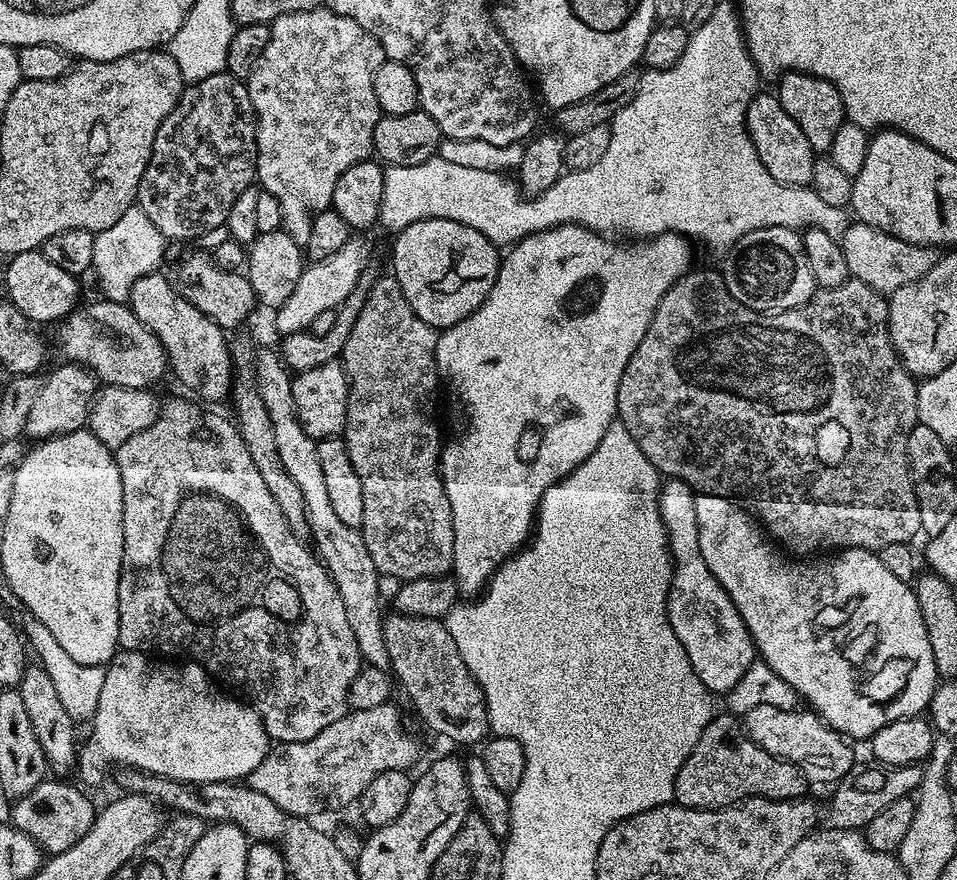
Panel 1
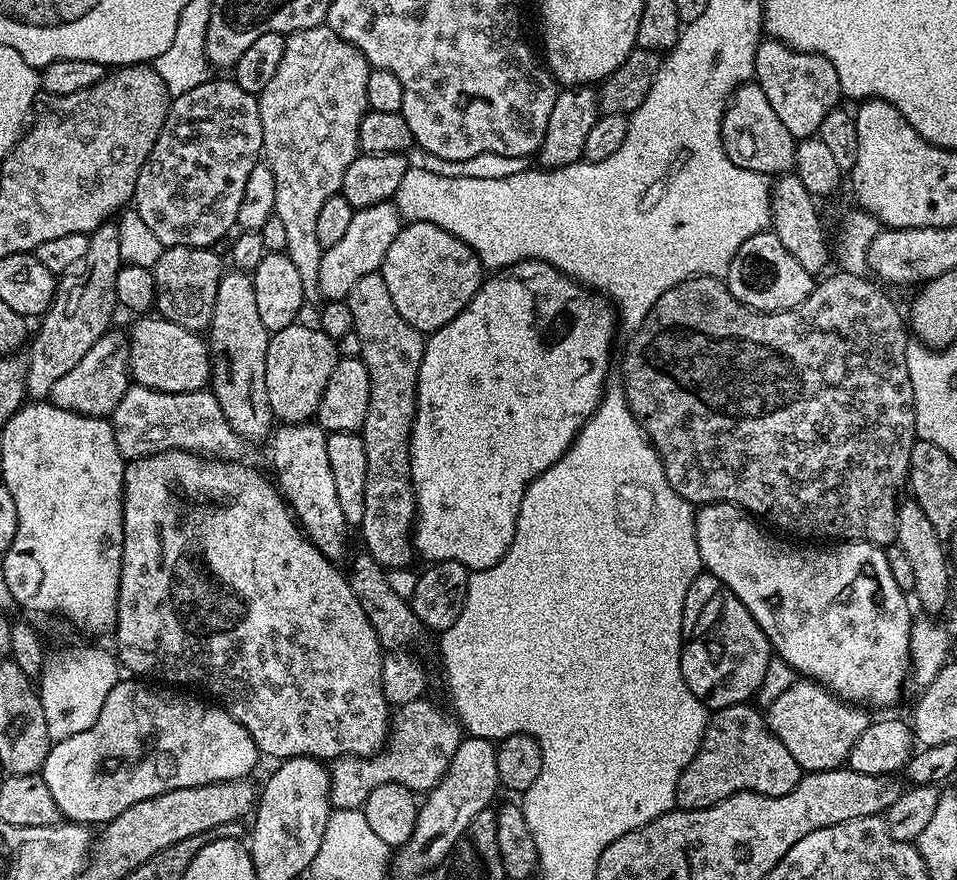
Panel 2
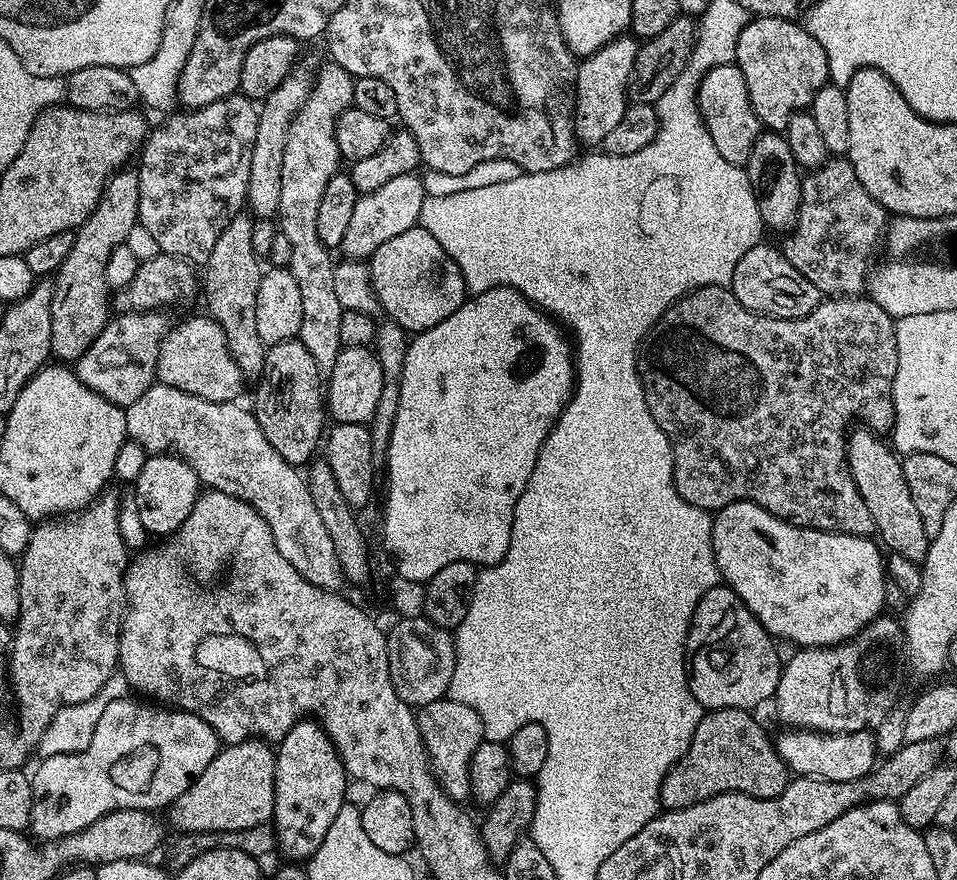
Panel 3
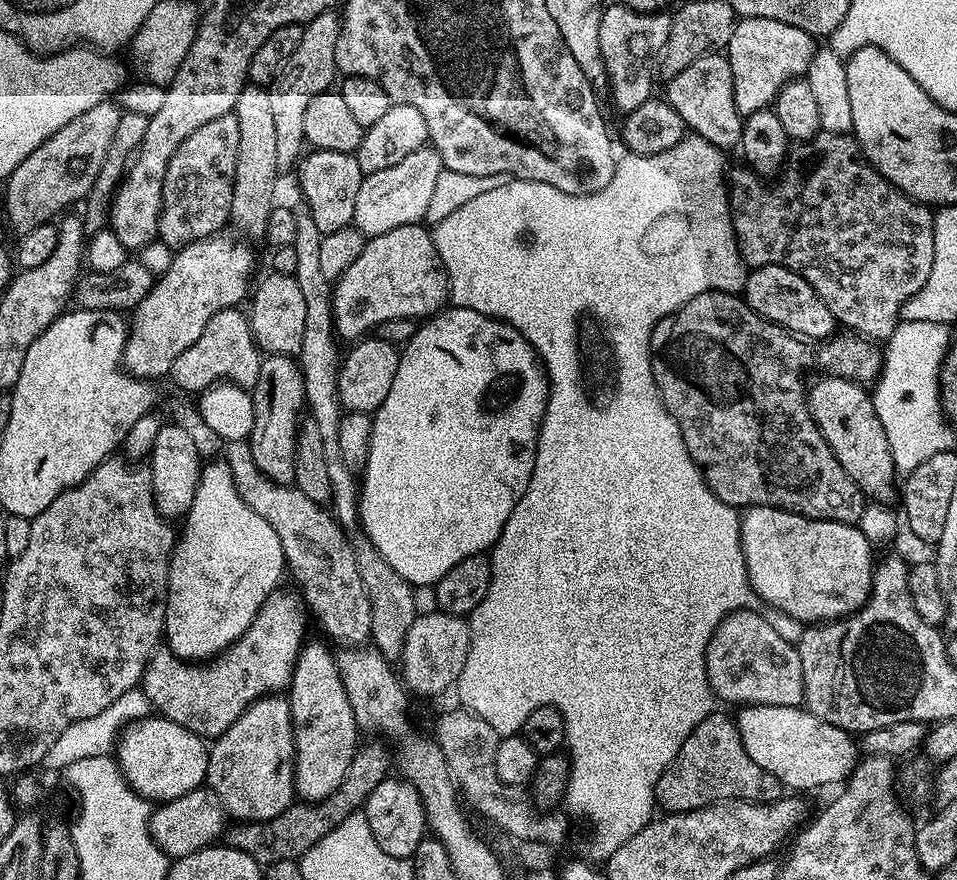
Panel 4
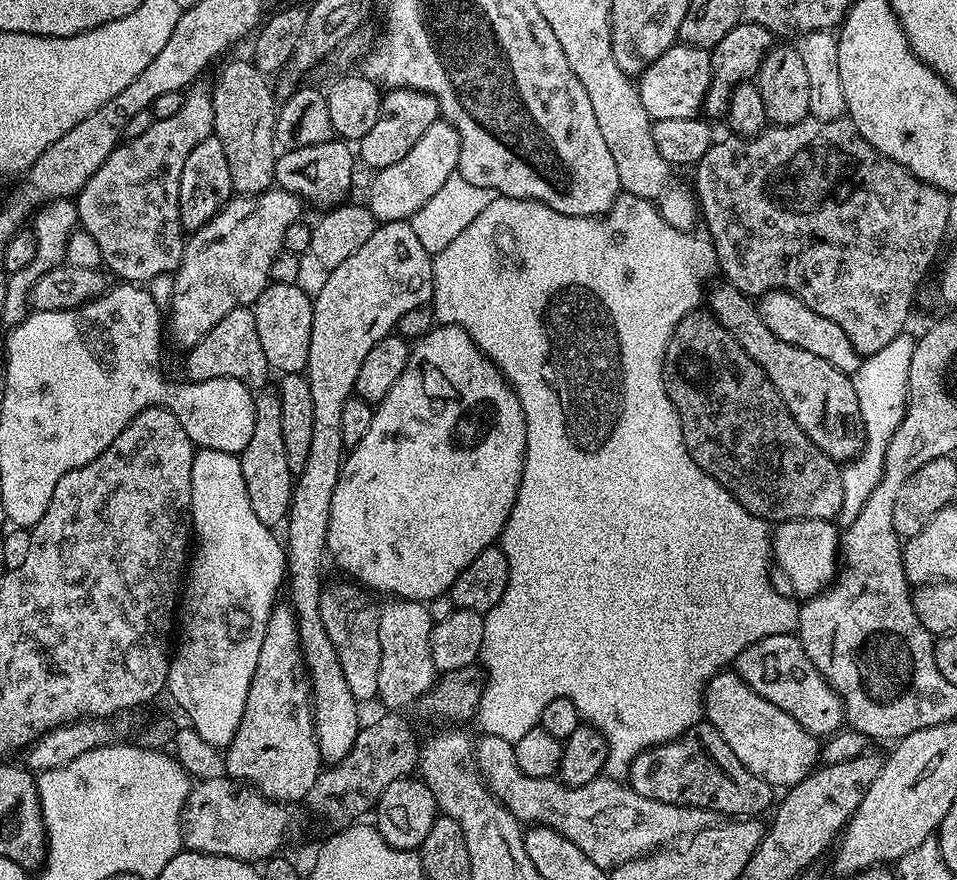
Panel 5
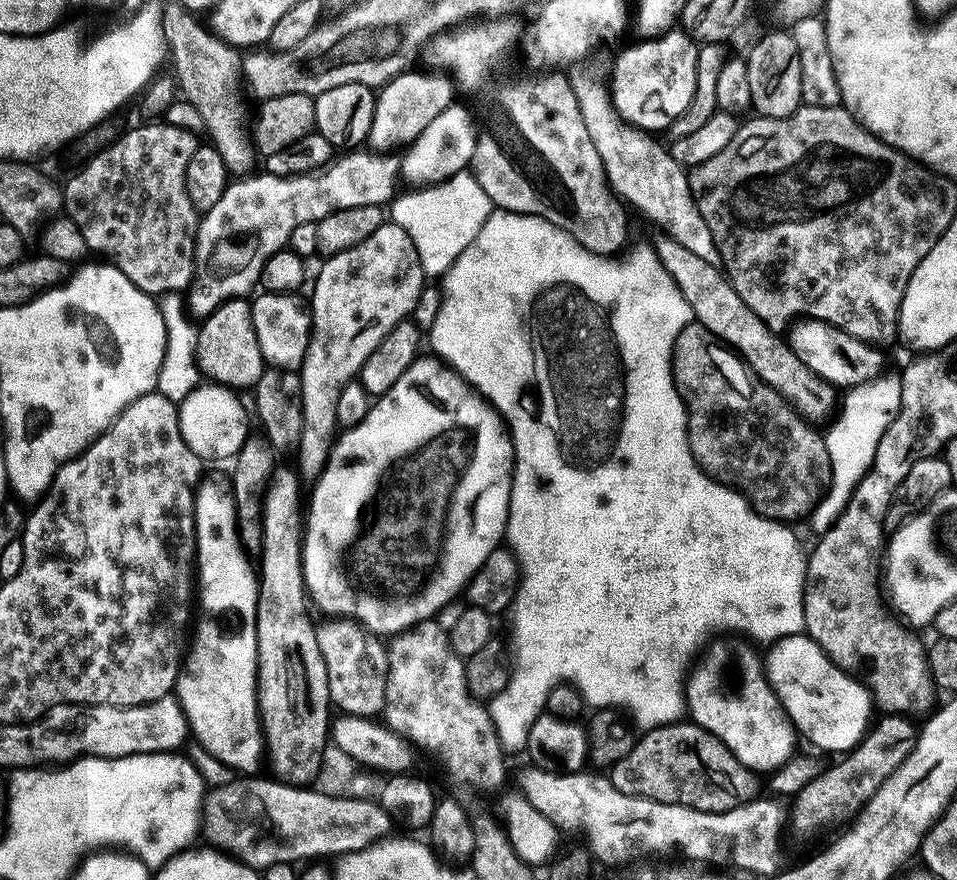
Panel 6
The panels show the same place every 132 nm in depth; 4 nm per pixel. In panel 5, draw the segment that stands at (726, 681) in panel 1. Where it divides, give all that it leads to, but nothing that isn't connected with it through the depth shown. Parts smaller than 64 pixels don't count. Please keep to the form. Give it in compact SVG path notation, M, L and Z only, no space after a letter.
M795 635L767 636L754 642L736 657L734 668L753 692L757 692L762 698L766 698L774 706L778 706L778 710L793 716L804 729L817 738L827 738L833 735L845 723L844 705L840 702L839 694L828 685L826 678L804 653L804 647Z

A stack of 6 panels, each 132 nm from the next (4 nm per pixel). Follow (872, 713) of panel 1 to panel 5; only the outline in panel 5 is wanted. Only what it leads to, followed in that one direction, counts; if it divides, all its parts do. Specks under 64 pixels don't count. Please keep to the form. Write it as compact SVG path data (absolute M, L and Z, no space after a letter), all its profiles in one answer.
M786 520L775 525L770 536L772 556L775 563L776 560L780 563L785 578L792 580L792 588L797 592L797 597L817 596L835 581L841 533L838 528L836 532L834 525L822 520Z

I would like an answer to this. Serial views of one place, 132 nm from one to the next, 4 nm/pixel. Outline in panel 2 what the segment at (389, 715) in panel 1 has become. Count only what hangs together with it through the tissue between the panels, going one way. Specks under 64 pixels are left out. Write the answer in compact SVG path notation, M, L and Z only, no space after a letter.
M428 698L399 705L391 717L388 743L385 744L383 752L378 752L376 755L367 758L342 756L331 765L328 782L331 807L333 809L360 808L365 798L370 794L370 790L374 790L374 786L382 786L383 784L405 784L414 794L431 792L432 788L438 786L441 778L448 773L448 768L452 764L452 759L458 750L461 739L462 728L457 717L452 714L447 716L438 705L431 704Z

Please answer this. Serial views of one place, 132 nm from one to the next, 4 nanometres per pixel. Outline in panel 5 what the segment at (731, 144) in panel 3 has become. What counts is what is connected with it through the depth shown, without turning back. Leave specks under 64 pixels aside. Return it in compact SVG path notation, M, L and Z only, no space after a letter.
M676 42L657 60L651 61L638 76L640 101L653 121L662 118L699 117L712 81L712 57L707 48Z

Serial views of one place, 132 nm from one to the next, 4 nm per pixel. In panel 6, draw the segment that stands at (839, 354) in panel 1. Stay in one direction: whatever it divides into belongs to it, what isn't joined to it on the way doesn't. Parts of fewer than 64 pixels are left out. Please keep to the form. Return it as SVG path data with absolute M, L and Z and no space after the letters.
M693 322L684 327L684 329L681 330L681 332L678 334L678 338L674 342L674 350L672 351L672 381L676 383L676 389L678 390L678 394L684 403L684 410L688 414L688 445L690 446L690 454L694 457L694 459L696 459L696 465L698 465L703 470L703 472L705 472L706 475L710 477L711 480L716 480L719 482L719 484L725 484L725 486L728 488L735 488L736 491L739 492L745 500L747 500L748 505L750 505L758 513L759 516L765 516L767 520L779 520L781 522L793 522L792 520L800 520L804 515L807 514L807 512L809 515L809 513L815 509L816 505L824 499L824 493L827 492L828 485L832 482L832 454L826 450L823 435L821 435L819 431L816 433L815 430L812 429L815 427L810 426L809 421L805 420L804 417L801 416L800 413L797 412L796 409L793 408L792 405L789 404L783 396L777 394L771 386L763 382L757 383L748 365L740 359L739 355L737 355L733 349L721 343L717 336L715 336L710 330L706 330L706 326L702 326L701 324Z

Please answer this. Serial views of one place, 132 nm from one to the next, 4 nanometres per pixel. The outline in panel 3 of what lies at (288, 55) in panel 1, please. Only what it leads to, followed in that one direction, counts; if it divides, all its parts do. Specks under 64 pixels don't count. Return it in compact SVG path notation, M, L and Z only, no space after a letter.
M331 62L325 64L321 72L315 73L312 92L304 99L303 106L296 111L296 117L288 127L286 150L282 154L282 198L278 213L278 228L290 240L290 262L287 269L294 274L298 282L298 290L302 293L302 326L298 339L304 343L306 350L310 350L314 362L318 362L321 373L327 374L332 371L342 347L338 326L342 326L342 314L345 309L338 302L338 294L334 294L336 264L334 259L332 260L333 253L318 238L316 223L318 222L318 202L322 202L322 190L326 190L326 182L330 182L330 178L336 175L342 164L336 141L336 120L347 108L353 107L352 82L354 78L346 70L342 70L342 66Z

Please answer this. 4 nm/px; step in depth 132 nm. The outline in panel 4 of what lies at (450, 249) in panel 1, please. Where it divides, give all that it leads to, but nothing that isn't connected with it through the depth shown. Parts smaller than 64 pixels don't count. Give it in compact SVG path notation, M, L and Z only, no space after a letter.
M423 223L407 224L398 226L398 230L371 237L365 243L362 254L358 254L351 266L341 272L332 289L332 326L341 341L355 342L367 337L382 322L390 322L390 318L416 320L420 316L431 317L441 311L449 300L448 275L432 241L431 231Z

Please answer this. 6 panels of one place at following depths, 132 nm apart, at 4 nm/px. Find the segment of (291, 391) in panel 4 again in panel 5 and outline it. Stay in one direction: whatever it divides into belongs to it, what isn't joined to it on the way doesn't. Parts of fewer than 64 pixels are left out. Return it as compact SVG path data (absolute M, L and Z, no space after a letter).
M264 390L255 397L256 413L254 414L254 434L250 434L250 442L246 442L243 452L239 453L242 478L246 482L246 494L250 498L250 507L258 516L258 522L269 526L283 525L288 508L292 504L292 485L294 474L286 462L286 446L282 446L282 420L280 414L280 397L275 391Z

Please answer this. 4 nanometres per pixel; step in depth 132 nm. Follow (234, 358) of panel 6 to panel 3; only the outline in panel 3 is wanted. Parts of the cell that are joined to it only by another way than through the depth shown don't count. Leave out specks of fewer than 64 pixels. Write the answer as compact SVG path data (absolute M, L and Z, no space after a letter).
M207 314L192 316L177 328L176 325L169 327L158 350L156 380L186 394L219 404L233 403L246 384L246 377L226 346L222 326L218 326L218 322Z

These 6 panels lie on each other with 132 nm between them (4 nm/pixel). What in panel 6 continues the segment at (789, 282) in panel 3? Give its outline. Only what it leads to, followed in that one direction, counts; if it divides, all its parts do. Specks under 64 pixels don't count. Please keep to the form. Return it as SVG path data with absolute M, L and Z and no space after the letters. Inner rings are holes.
M800 318L791 325L786 336L788 345L802 358L802 362L814 374L824 380L829 380L837 389L847 390L867 380L877 379L884 368L884 356L879 347L873 346L866 340L855 340L842 329L828 324L825 320ZM792 332L792 333L791 333Z

